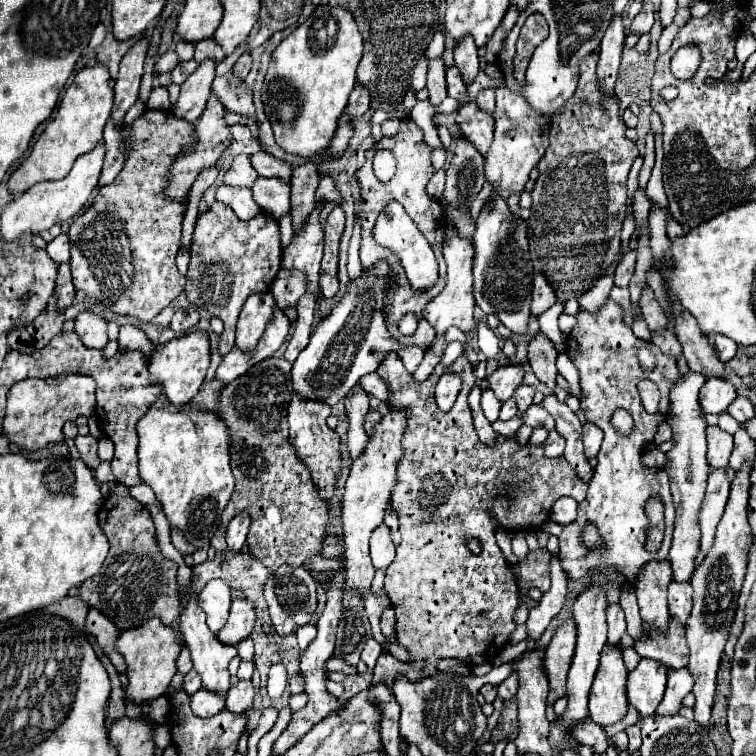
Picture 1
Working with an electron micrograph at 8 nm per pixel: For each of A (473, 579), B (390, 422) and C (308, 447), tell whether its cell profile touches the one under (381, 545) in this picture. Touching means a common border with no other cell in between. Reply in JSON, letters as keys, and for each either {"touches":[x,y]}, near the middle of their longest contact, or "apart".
{"A":{"touches":[394,557]},"B":{"touches":[369,545]},"C":"apart"}

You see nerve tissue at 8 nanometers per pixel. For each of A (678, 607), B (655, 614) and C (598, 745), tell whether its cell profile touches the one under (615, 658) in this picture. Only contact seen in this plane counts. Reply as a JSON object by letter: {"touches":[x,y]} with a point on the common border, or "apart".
{"A":"apart","B":"apart","C":{"touches":[595,722]}}

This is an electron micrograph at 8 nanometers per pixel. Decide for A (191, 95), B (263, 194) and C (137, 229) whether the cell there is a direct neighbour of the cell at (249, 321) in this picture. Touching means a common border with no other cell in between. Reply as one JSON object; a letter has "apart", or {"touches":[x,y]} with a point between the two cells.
{"A":"apart","B":"apart","C":"apart"}

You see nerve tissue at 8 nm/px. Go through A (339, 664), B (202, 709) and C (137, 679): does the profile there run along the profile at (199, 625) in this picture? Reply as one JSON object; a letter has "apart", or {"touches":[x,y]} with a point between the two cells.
{"A":"apart","B":{"touches":[213,691]},"C":{"touches":[181,635]}}

